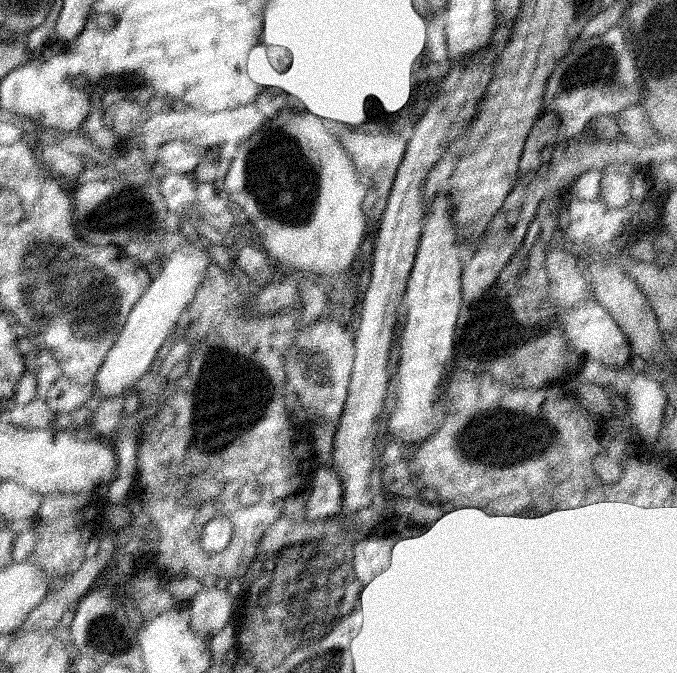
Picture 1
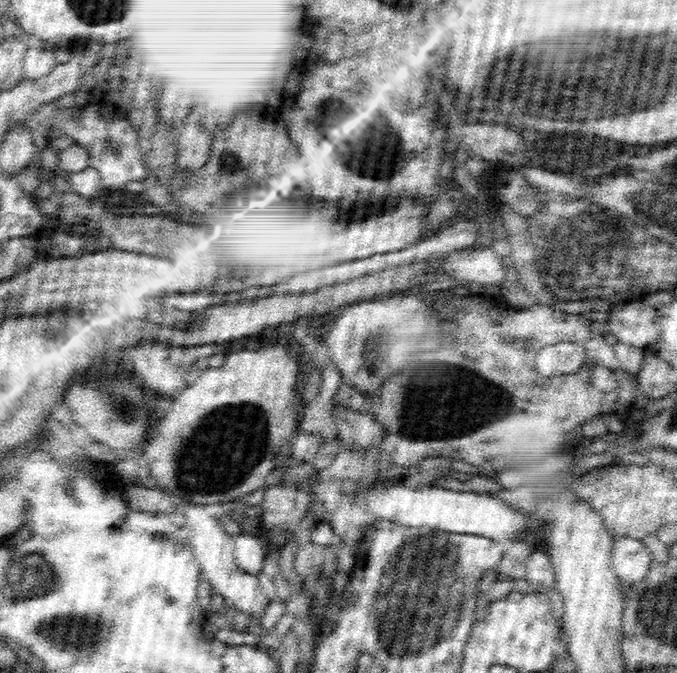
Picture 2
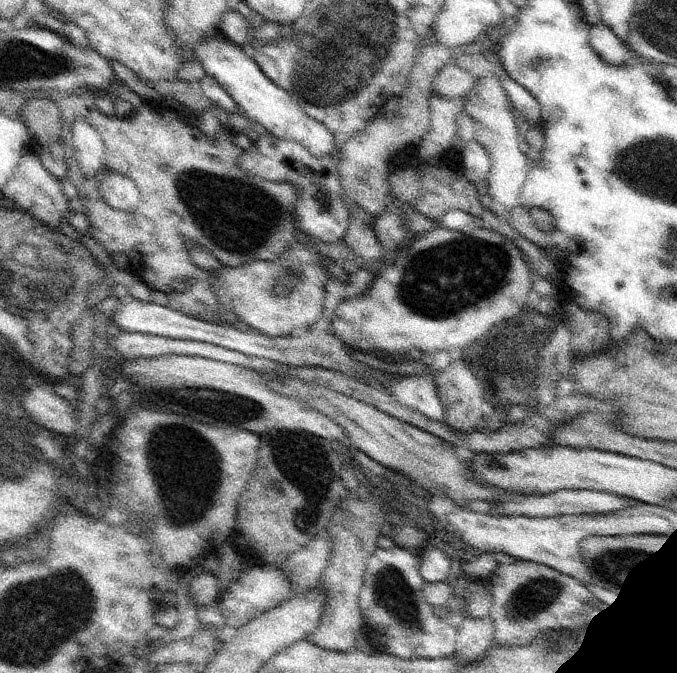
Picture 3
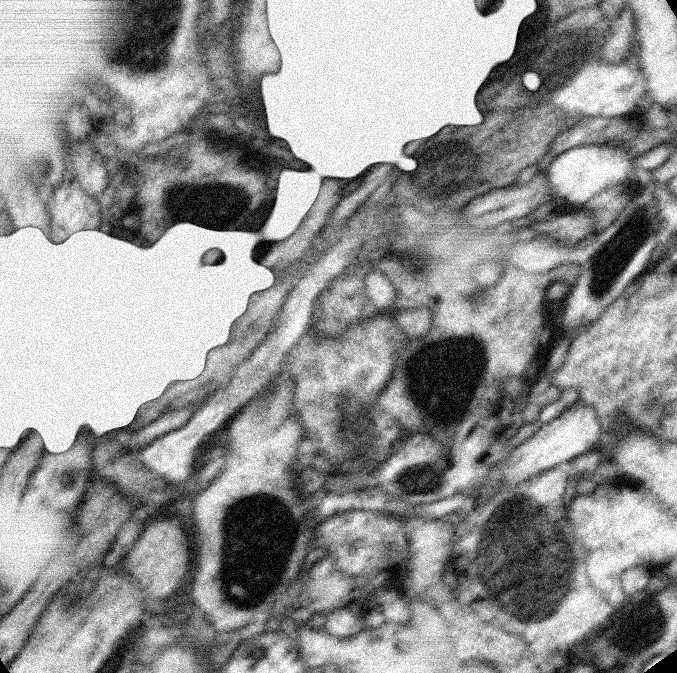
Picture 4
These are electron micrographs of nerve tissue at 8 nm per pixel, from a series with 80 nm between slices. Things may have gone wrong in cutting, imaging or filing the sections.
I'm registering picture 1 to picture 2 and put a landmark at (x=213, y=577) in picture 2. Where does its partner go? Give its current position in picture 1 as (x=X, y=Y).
(x=171, y=113)

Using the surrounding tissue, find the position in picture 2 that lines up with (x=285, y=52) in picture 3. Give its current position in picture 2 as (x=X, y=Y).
(x=476, y=567)

